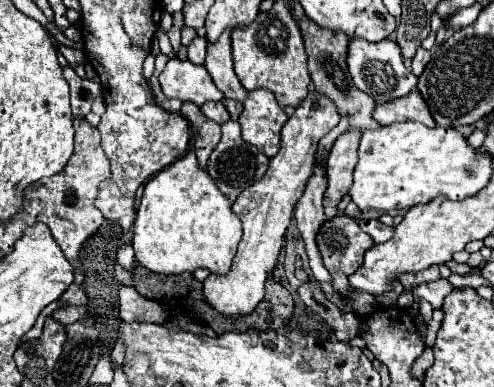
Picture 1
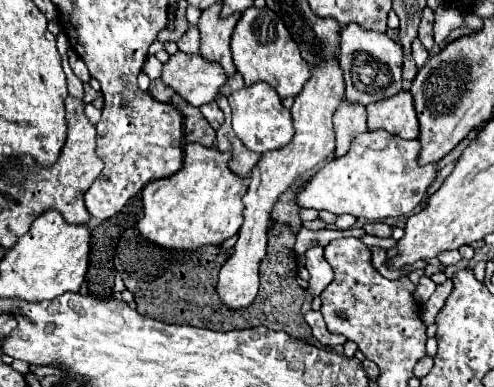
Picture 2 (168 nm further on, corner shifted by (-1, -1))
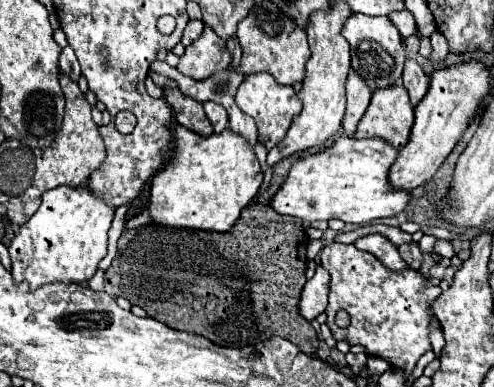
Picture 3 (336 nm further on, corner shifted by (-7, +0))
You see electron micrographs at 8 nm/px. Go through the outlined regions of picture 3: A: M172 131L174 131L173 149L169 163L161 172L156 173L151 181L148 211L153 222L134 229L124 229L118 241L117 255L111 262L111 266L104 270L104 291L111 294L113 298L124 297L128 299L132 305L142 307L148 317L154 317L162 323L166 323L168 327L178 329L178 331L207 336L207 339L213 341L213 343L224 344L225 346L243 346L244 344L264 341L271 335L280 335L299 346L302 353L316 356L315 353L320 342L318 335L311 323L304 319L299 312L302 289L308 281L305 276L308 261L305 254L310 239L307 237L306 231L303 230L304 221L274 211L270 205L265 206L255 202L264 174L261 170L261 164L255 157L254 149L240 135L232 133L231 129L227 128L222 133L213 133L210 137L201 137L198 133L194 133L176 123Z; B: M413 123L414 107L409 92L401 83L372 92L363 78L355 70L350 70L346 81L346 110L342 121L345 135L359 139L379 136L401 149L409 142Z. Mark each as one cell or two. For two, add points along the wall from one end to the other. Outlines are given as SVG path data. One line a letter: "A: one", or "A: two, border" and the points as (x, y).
A: two, border (254, 201), (240, 212), (234, 224), (224, 232), (187, 229), (153, 222)
B: two, border (372, 92), (363, 114), (354, 135)

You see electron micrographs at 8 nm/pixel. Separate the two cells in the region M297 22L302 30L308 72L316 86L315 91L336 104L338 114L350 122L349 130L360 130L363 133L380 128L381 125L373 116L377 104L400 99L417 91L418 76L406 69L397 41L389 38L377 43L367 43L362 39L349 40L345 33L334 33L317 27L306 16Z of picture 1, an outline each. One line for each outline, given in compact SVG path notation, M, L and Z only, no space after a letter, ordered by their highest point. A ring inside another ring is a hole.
M303 17L297 20L302 36L304 46L308 57L308 72L312 83L316 86L315 91L325 95L336 104L338 114L346 117L349 123L349 130L360 130L361 133L367 130L380 128L380 124L375 121L373 111L376 110L377 103L375 99L367 92L360 90L353 83L352 75L348 69L347 56L350 40L345 33L334 33L330 30L323 30L317 27L316 23Z
M386 38L377 43L367 43L362 39L352 39L348 45L347 64L356 87L369 93L377 104L400 99L417 91L418 76L406 69L397 41Z

